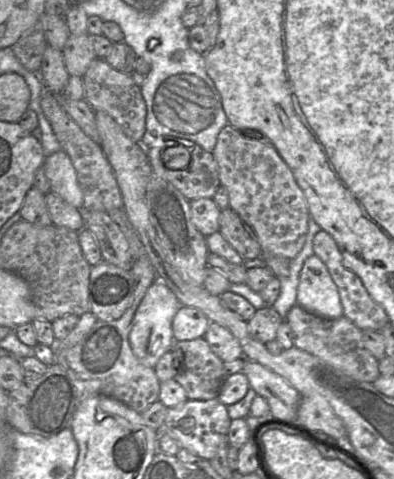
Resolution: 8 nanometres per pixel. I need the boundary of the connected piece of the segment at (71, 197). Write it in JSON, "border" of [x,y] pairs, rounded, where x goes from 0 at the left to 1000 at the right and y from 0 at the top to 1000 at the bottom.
{"border":[[[162,313],[122,324],[112,332],[109,349],[127,378],[129,399],[175,428],[195,436],[211,434],[211,403],[175,324]]]}

